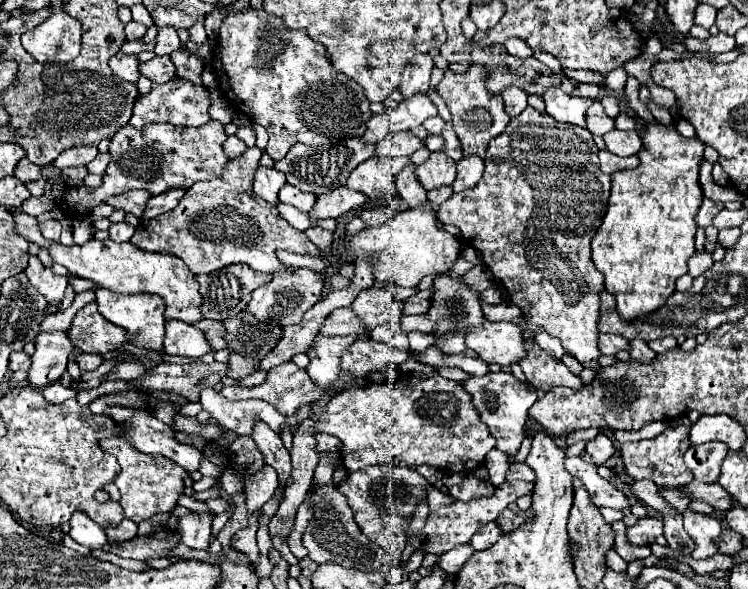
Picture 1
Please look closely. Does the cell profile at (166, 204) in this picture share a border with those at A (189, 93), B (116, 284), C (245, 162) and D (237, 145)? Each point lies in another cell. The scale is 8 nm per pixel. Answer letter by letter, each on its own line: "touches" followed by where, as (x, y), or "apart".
A: apart
B: apart
C: touches (165, 212)
D: apart

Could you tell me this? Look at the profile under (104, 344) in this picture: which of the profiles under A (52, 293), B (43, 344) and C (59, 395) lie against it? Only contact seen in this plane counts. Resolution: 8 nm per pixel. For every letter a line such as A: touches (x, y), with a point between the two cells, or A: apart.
A: apart
B: touches (70, 339)
C: apart

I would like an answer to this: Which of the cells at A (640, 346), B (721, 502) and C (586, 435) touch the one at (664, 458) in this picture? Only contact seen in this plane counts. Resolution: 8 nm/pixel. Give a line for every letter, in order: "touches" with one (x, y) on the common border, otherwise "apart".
A: apart
B: touches (685, 484)
C: apart

